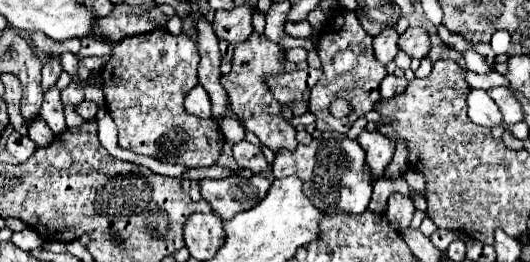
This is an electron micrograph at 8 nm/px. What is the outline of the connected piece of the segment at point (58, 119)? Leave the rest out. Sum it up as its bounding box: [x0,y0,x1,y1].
[39,86,67,134]

